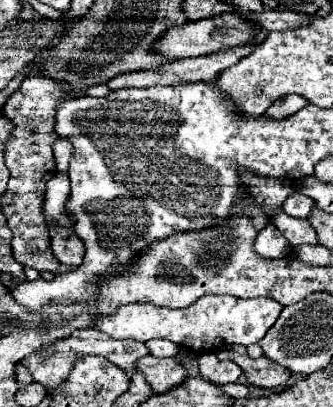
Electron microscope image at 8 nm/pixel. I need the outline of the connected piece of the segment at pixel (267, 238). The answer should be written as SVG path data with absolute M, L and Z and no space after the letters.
M267 224L255 240L255 252L259 252L265 258L281 258L287 254L287 250L289 242L273 224Z

